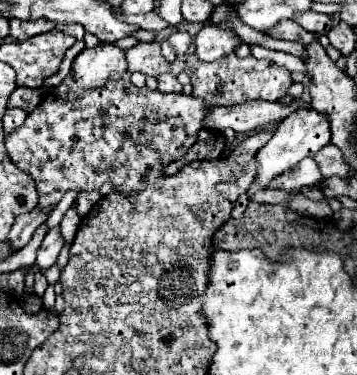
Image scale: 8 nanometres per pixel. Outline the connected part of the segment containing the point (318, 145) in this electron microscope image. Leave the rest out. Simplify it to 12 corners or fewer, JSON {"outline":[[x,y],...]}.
{"outline":[[313,108],[291,112],[257,154],[247,194],[331,142]]}

